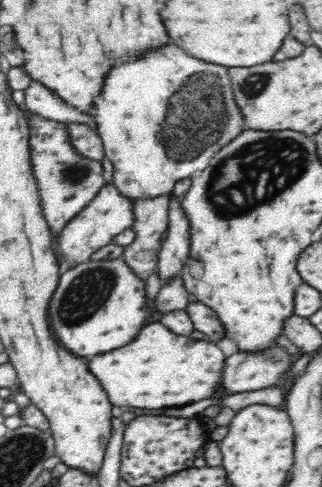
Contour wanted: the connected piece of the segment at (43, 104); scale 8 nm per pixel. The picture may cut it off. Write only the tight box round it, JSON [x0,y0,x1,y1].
[24,80,96,128]

